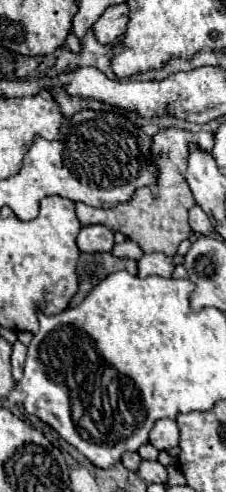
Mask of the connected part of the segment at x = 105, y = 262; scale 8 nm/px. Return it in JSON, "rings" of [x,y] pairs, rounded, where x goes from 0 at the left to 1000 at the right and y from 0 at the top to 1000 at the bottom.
{"rings":[[[434,512],[434,516],[354,516],[345,541],[336,541],[336,557],[354,569],[354,585],[336,593],[336,602],[310,610],[310,622],[345,622],[381,598],[442,573],[460,569],[478,557],[522,553],[522,549],[558,549],[575,557],[602,557],[602,528],[540,528],[496,520],[487,512]]]}

